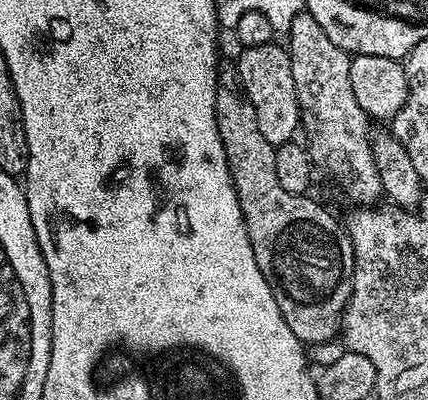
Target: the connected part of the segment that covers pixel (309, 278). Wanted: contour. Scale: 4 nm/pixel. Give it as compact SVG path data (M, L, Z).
M234 66L223 67L218 73L216 126L228 158L236 198L240 198L240 210L244 214L244 226L248 230L248 242L252 242L256 266L260 266L276 298L276 306L280 306L280 314L284 314L284 322L288 322L288 330L292 330L292 334L296 334L296 338L306 346L333 341L339 335L342 314L354 285L354 247L349 231L343 221L341 224L324 205L317 204L313 195L288 194L288 190L280 186L280 178L276 175L275 145L270 144L260 131L256 110L252 110L252 102L248 102L248 94Z

